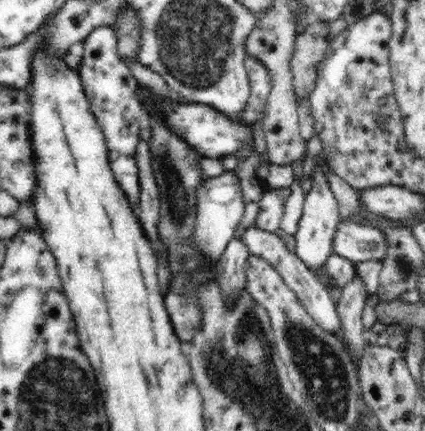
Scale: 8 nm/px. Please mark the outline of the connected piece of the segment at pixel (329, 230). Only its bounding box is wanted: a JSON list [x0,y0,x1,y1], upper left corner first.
[295,152,341,273]

